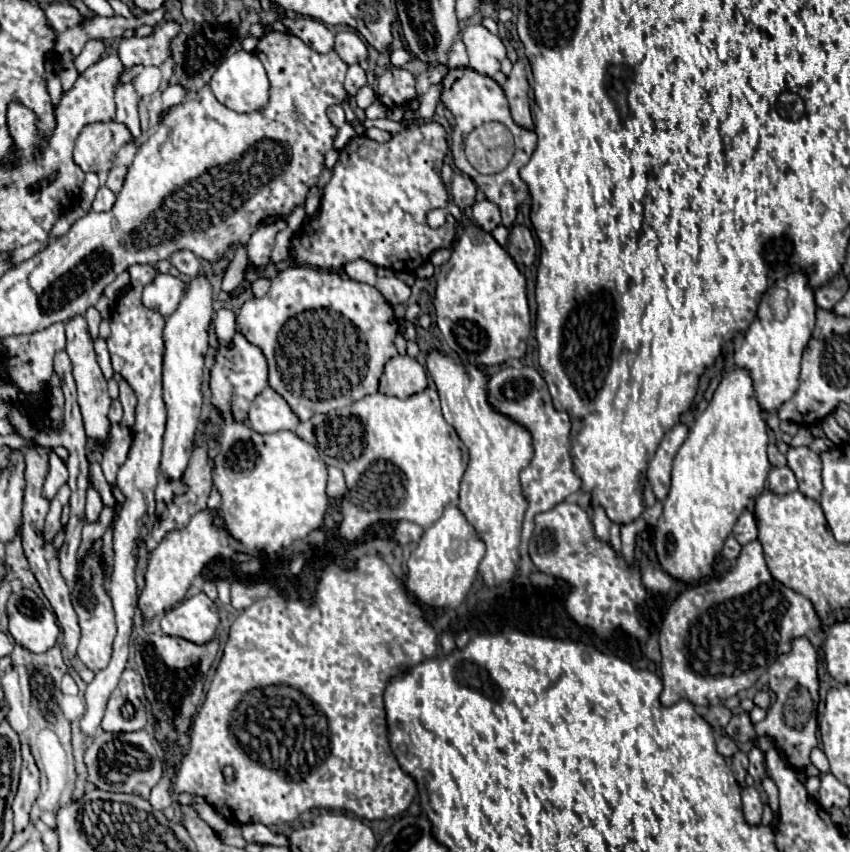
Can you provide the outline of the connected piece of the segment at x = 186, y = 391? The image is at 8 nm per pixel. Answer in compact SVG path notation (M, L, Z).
M204 276L188 282L186 294L178 310L166 318L164 328L164 404L166 404L166 432L162 442L160 472L166 482L180 480L190 452L194 448L194 434L200 422L202 410L202 376L204 376L204 356L208 350L208 326L212 318L212 286Z

